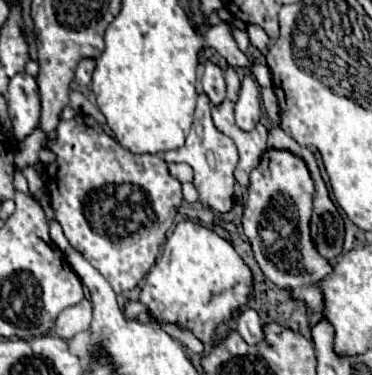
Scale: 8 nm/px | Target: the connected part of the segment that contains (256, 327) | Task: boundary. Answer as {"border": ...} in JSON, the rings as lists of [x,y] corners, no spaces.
{"border":[[[251,307],[243,309],[243,313],[239,315],[239,319],[237,319],[237,331],[239,331],[239,335],[241,335],[249,345],[257,345],[257,343],[261,343],[261,341],[265,339],[263,323],[261,323],[257,311],[251,309]]]}

